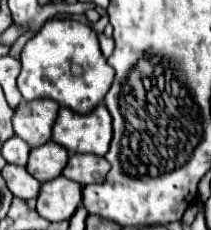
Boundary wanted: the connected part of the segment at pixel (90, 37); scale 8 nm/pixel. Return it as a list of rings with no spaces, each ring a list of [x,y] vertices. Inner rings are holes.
[[[51,18],[23,46],[17,86],[25,100],[51,98],[77,114],[89,114],[89,110],[93,110],[111,88],[113,76],[115,70],[107,64],[105,56],[101,54],[97,32],[91,26],[69,18]]]

